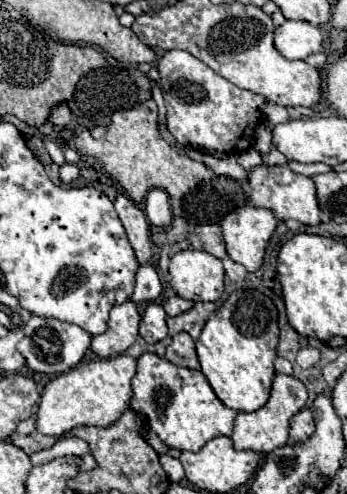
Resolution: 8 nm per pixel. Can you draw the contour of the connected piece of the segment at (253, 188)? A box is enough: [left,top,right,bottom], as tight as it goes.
[248,164,320,224]

